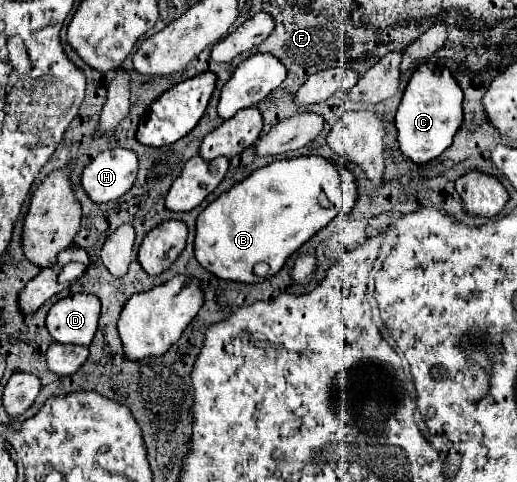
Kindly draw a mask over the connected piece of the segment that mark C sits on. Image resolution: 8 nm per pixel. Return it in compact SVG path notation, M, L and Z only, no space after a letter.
M432 62L420 64L408 80L396 112L398 144L402 154L416 164L424 164L448 150L456 132L462 126L462 98L462 88L448 68Z

